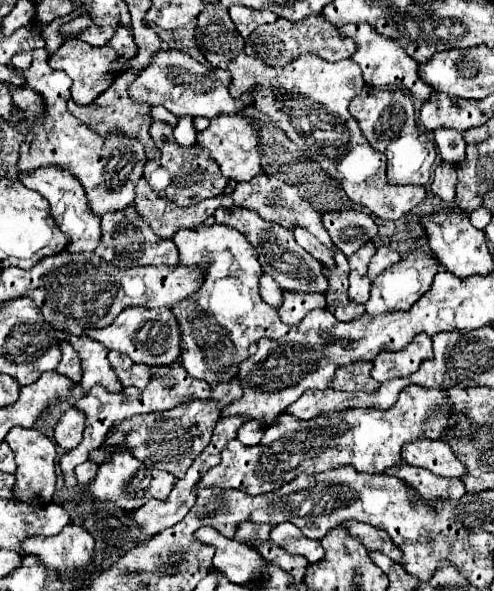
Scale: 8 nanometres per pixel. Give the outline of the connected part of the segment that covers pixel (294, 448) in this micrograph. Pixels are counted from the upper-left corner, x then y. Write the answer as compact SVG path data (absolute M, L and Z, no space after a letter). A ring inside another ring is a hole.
M407 386L397 404L389 410L345 410L345 414L327 414L303 422L291 414L281 414L275 426L265 430L259 446L247 448L229 442L221 454L219 466L213 466L199 480L199 488L235 488L251 496L279 490L297 474L319 474L341 466L353 466L357 472L383 472L401 460L401 448L419 438L441 440L451 418L447 390Z

